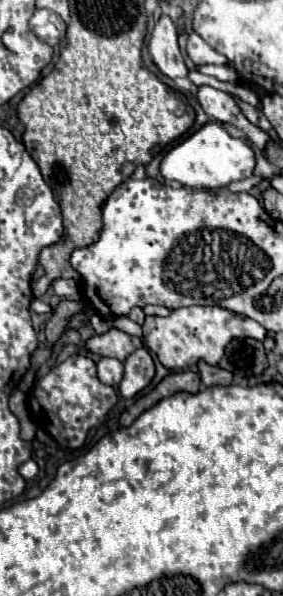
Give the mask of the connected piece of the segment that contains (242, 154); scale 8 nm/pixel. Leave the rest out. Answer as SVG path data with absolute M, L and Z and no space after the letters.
M208 122L204 128L194 132L188 140L180 142L180 146L172 148L162 164L160 172L166 180L176 180L186 188L200 188L200 190L218 190L228 186L234 180L244 180L252 176L256 164L254 148L240 138L232 138L220 122Z

